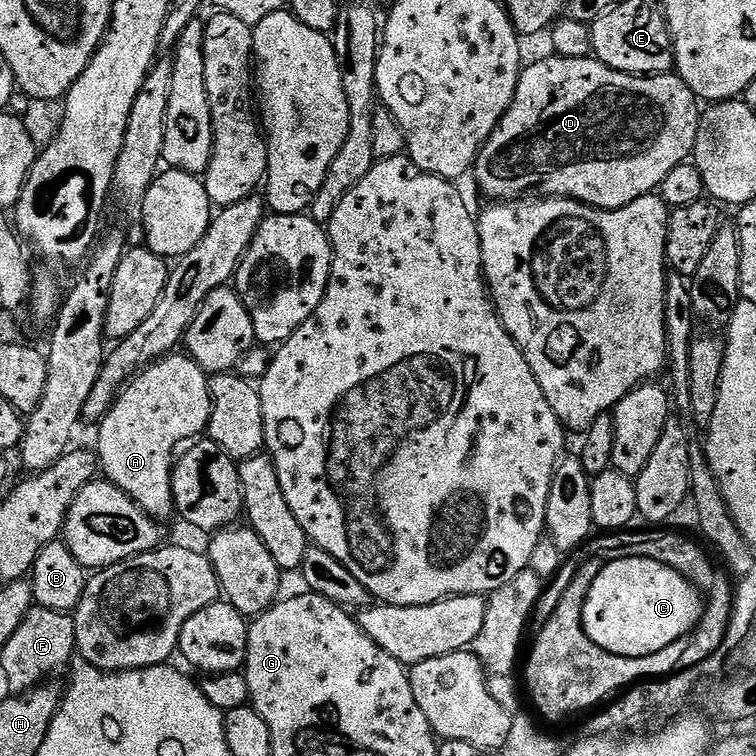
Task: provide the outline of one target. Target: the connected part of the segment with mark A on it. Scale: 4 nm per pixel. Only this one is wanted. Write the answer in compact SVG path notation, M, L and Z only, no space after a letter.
M180 354L161 356L155 364L125 384L120 396L112 403L112 409L99 421L100 433L94 445L103 479L118 486L157 522L165 522L174 516L174 457L181 445L195 441L207 429L212 409L209 373L202 371L191 356L176 355Z

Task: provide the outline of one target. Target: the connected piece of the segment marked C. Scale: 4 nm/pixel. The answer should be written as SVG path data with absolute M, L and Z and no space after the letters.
M648 557L622 558L610 561L594 578L588 597L585 598L582 622L591 642L597 643L602 650L626 658L642 658L658 650L666 650L666 646L671 644L681 643L699 622L705 603L701 589L678 574L678 570L670 570L670 566Z

